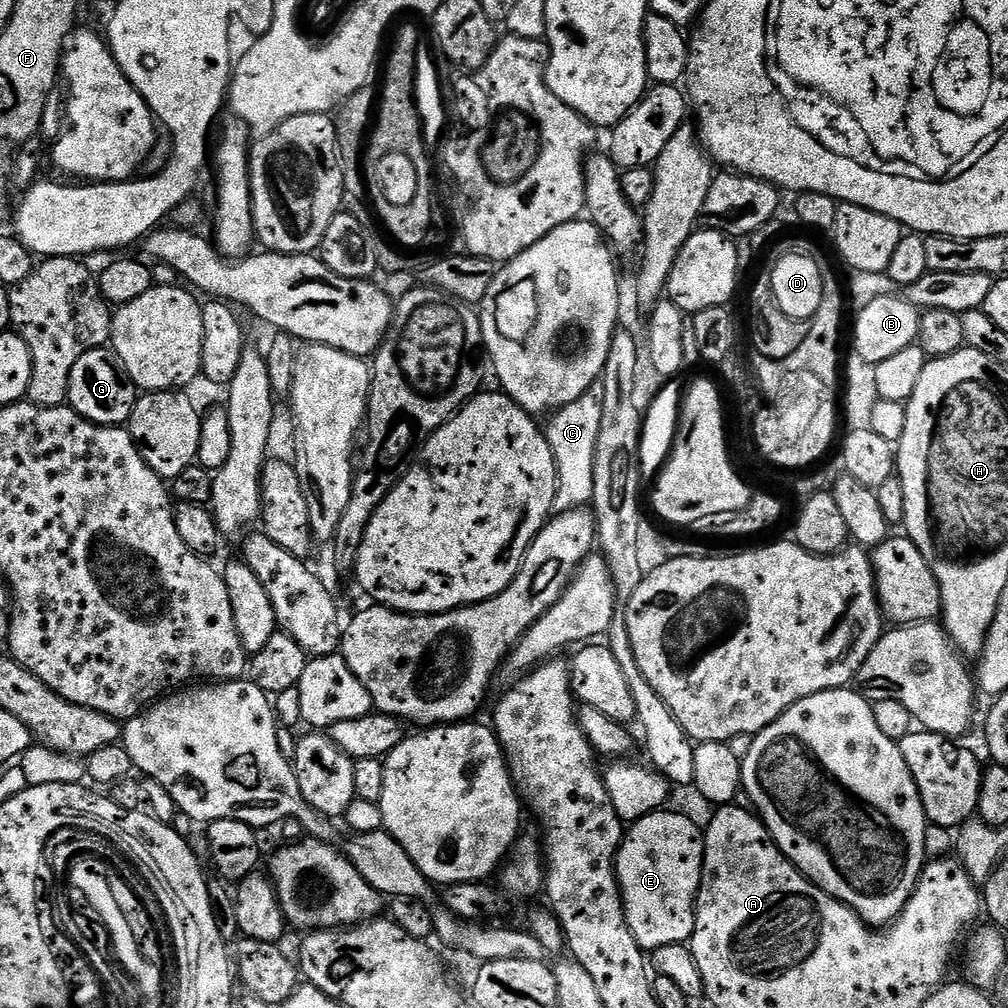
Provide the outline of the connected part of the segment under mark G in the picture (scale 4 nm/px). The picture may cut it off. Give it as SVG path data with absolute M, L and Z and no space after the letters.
M111 347L86 350L86 354L74 362L74 370L70 370L68 404L82 418L95 424L127 425L137 399L136 384L130 374L126 374L118 354Z

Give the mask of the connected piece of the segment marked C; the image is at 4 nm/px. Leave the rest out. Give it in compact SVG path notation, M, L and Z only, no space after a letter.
M596 383L578 398L547 417L544 436L550 442L550 450L556 463L556 493L553 513L569 512L591 505L594 494L594 458L598 446L598 430L602 426L602 386Z

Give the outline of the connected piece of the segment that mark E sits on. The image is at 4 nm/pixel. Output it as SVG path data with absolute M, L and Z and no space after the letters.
M661 810L651 812L635 821L627 829L626 839L616 854L616 880L620 884L620 897L624 900L626 922L645 950L688 944L692 939L696 921L696 895L700 889L700 875L704 872L704 837L702 828L680 812Z

